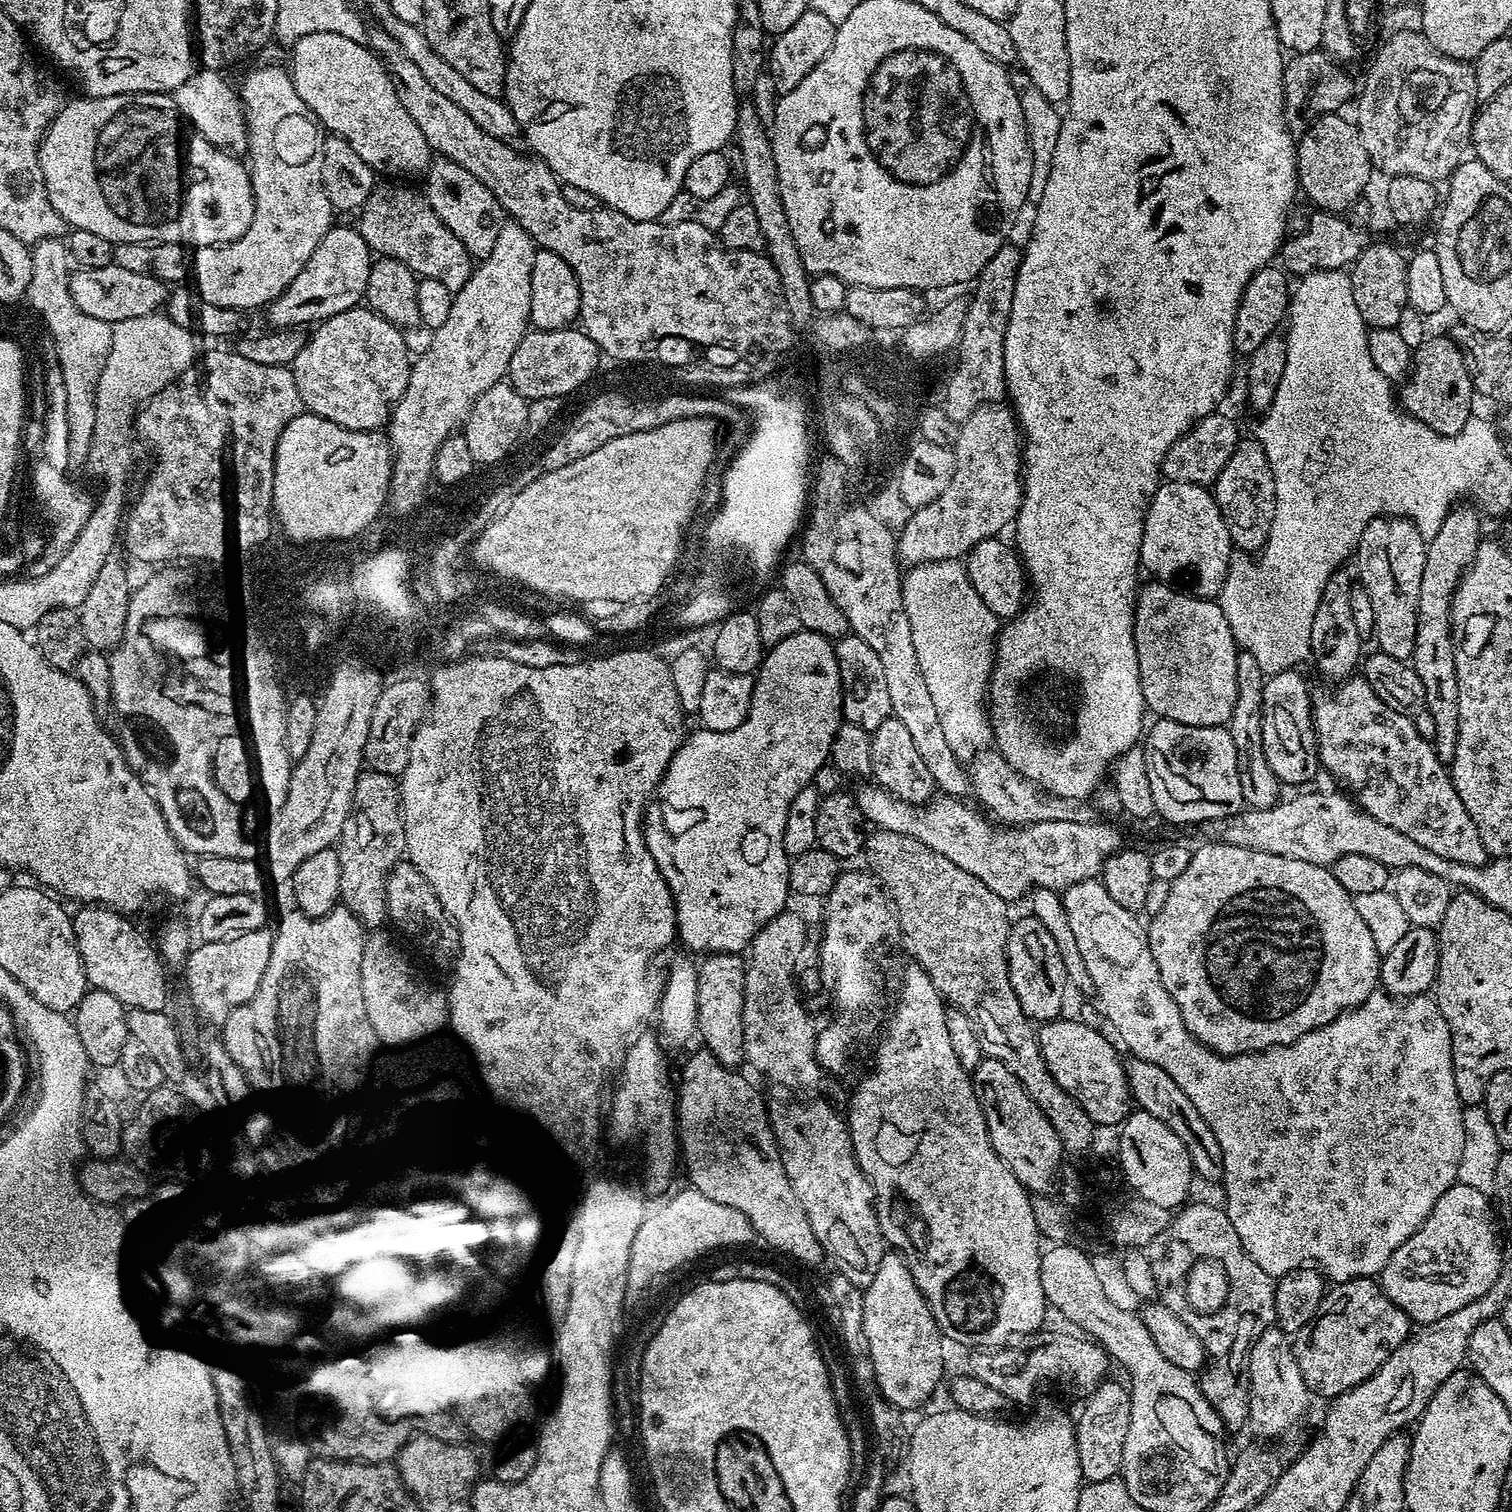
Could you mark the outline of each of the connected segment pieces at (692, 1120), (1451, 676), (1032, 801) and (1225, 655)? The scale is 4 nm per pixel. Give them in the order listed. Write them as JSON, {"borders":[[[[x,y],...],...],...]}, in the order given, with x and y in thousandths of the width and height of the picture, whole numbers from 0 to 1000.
{"borders":[[[[462,694],[452,704],[452,718],[448,720],[448,754],[451,757],[451,770],[455,772],[457,785],[464,788],[473,795],[479,796],[489,800],[495,806],[499,817],[511,825],[524,831],[529,836],[540,836],[546,831],[542,819],[538,816],[530,800],[530,795],[520,779],[516,760],[513,759],[513,750],[511,748],[509,733],[505,733],[503,722],[486,706],[478,705],[475,700],[468,694]]],[[[968,335],[961,335],[960,338],[956,340],[956,343],[951,351],[951,353],[948,353],[948,356],[944,358],[943,374],[940,377],[940,388],[938,388],[938,409],[937,409],[937,419],[935,419],[935,430],[933,435],[934,442],[940,450],[940,456],[942,457],[941,468],[944,470],[946,475],[948,475],[948,488],[947,489],[947,491],[950,497],[950,500],[952,502],[952,505],[956,507],[960,506],[960,503],[963,501],[963,494],[964,493],[964,448],[963,448],[963,441],[962,440],[963,428],[960,425],[960,394],[963,392],[966,382],[968,381],[969,377],[971,376],[971,374],[973,373],[974,368],[976,367],[976,362],[980,356],[980,353],[979,353],[979,344],[976,342],[976,339],[977,337],[976,335],[974,335],[974,337],[966,335]]],[[[651,499],[649,504],[645,507],[647,511],[642,515],[642,523],[651,532],[650,534],[659,543],[664,542],[661,544],[665,544],[668,546],[681,546],[687,544],[688,542],[718,544],[723,542],[724,539],[719,534],[720,533],[719,531],[702,529],[700,526],[688,525],[679,513],[674,513],[673,511],[668,509],[668,507],[663,507],[661,501]]],[[[770,385],[757,386],[751,396],[751,432],[755,451],[757,465],[765,474],[787,480],[810,480],[815,474],[817,461],[817,435],[819,427],[808,406],[806,399],[802,396],[789,394],[785,391],[777,392]]]]}

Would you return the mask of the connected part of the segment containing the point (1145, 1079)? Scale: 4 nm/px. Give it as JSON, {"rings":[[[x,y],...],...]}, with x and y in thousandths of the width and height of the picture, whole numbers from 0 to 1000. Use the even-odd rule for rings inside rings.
{"rings":[[[749,700],[745,702],[745,708],[746,710],[746,720],[752,733],[758,737],[763,737],[766,742],[771,742],[779,753],[782,753],[782,758],[787,763],[788,774],[792,778],[796,780],[806,781],[810,776],[810,769],[808,769],[808,758],[806,758],[806,753],[803,753],[803,747],[792,737],[792,733],[790,732],[790,729],[784,726],[784,723],[782,722],[782,718],[769,708],[769,705],[763,705],[763,702],[758,702],[753,700]]]}

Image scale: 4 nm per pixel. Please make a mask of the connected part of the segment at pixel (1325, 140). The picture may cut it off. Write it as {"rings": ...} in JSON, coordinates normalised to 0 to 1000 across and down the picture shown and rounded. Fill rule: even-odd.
{"rings":[[[876,75],[872,78],[870,78],[870,80],[868,82],[868,85],[866,86],[865,88],[863,89],[862,91],[859,91],[858,97],[857,99],[857,116],[858,117],[858,124],[860,128],[862,127],[866,130],[866,132],[868,132],[870,137],[871,138],[875,139],[878,141],[883,141],[883,142],[889,142],[891,141],[893,136],[897,133],[900,132],[903,129],[902,124],[904,123],[905,121],[907,119],[907,108],[909,109],[908,104],[906,103],[905,99],[903,97],[903,93],[902,95],[899,93],[899,87],[896,85],[896,83],[894,82],[892,79],[888,79],[888,76],[886,75]]]}

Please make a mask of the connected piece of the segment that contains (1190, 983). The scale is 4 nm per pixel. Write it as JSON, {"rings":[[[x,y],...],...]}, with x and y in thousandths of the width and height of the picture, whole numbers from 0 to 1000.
{"rings":[[[801,558],[789,563],[787,573],[784,573],[784,575],[782,575],[782,578],[779,578],[779,581],[775,583],[771,599],[769,599],[769,602],[766,602],[766,604],[761,606],[762,612],[758,614],[758,621],[763,631],[763,636],[766,636],[769,652],[771,652],[774,660],[776,660],[782,671],[782,676],[784,676],[788,685],[808,697],[819,697],[823,694],[833,694],[843,690],[852,690],[866,681],[874,680],[886,670],[896,667],[907,656],[911,655],[914,630],[909,626],[909,620],[906,618],[903,610],[901,610],[898,602],[896,602],[894,591],[886,585],[881,576],[874,571],[861,570],[815,558]]]}

